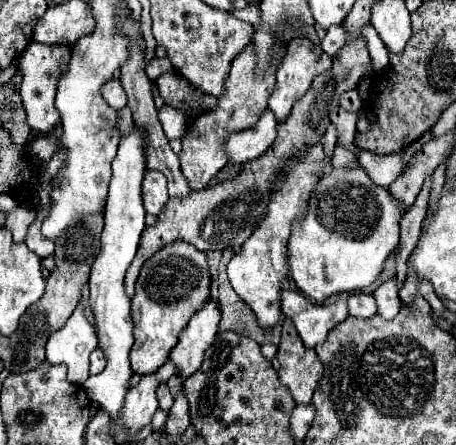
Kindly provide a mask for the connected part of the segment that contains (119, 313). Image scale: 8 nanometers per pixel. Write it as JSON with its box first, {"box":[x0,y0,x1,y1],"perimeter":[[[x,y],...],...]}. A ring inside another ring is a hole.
{"box":[85,124,145,416],"perimeter":[[[133,124],[131,132],[121,138],[117,156],[113,160],[113,178],[109,186],[109,198],[105,206],[105,228],[101,234],[101,252],[93,262],[91,268],[91,278],[89,278],[89,302],[97,320],[97,336],[99,336],[99,346],[105,352],[107,358],[107,368],[91,376],[85,382],[85,390],[93,402],[97,402],[107,414],[117,416],[117,410],[123,406],[123,396],[129,390],[129,378],[131,378],[131,368],[129,368],[129,350],[133,346],[133,322],[131,322],[131,304],[125,294],[125,270],[129,268],[131,260],[135,258],[137,246],[141,232],[145,230],[145,208],[141,202],[141,182],[145,176],[145,136],[143,130]]]}

